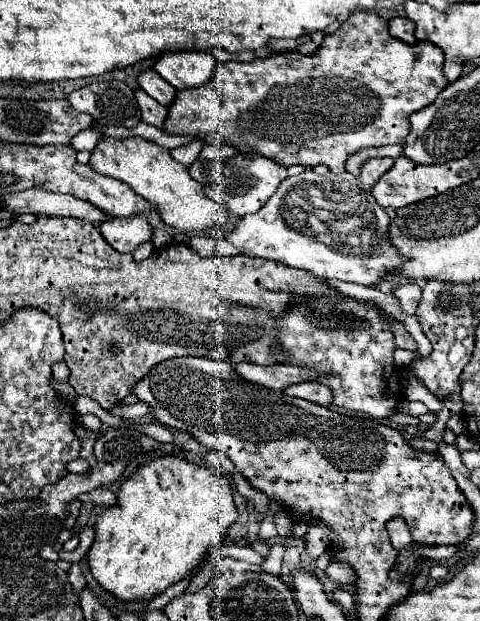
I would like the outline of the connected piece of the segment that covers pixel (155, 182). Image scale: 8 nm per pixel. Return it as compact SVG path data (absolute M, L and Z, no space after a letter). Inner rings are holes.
M106 137L106 141L100 141L98 147L92 151L90 165L102 175L128 183L140 197L146 197L146 201L154 205L162 221L174 229L210 231L210 229L222 227L228 221L230 213L226 213L226 207L206 197L206 193L202 191L202 185L198 185L198 181L190 177L188 167L184 167L182 163L176 163L170 157L168 149L152 141L146 141L142 137L128 137L124 141Z

